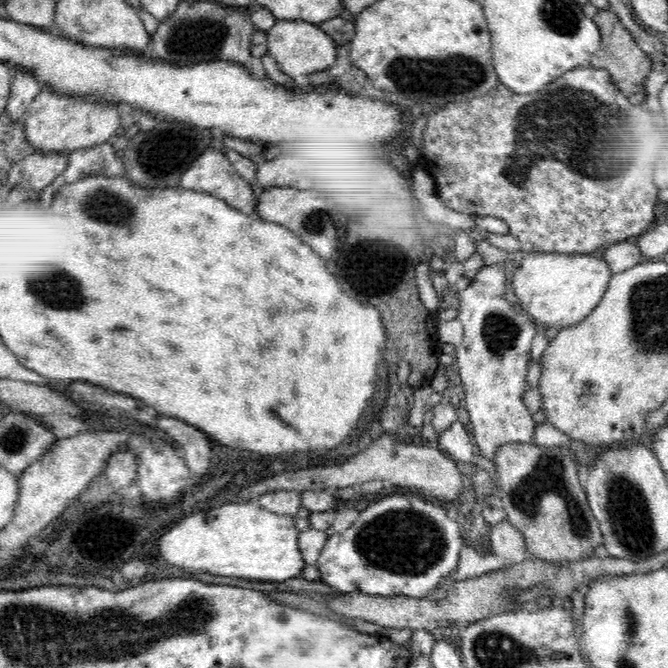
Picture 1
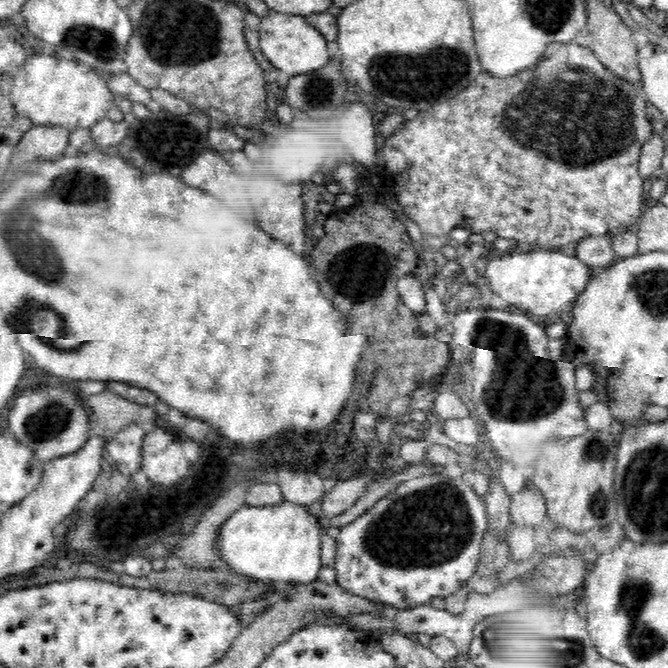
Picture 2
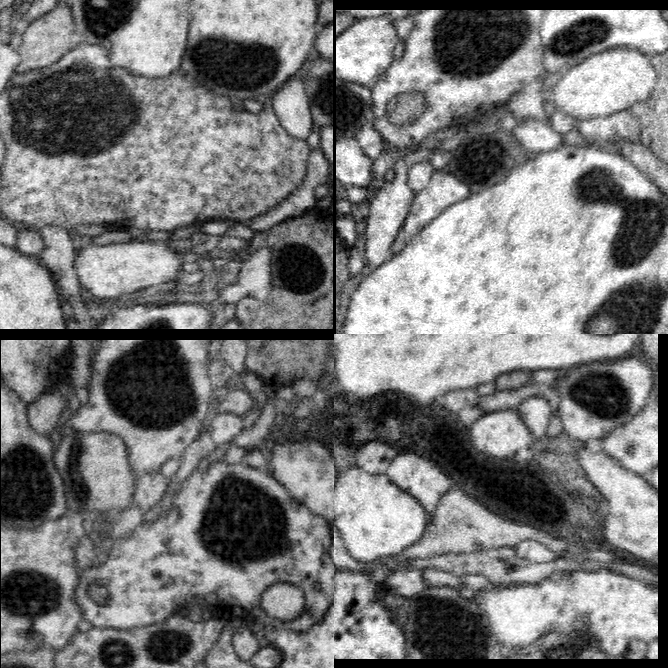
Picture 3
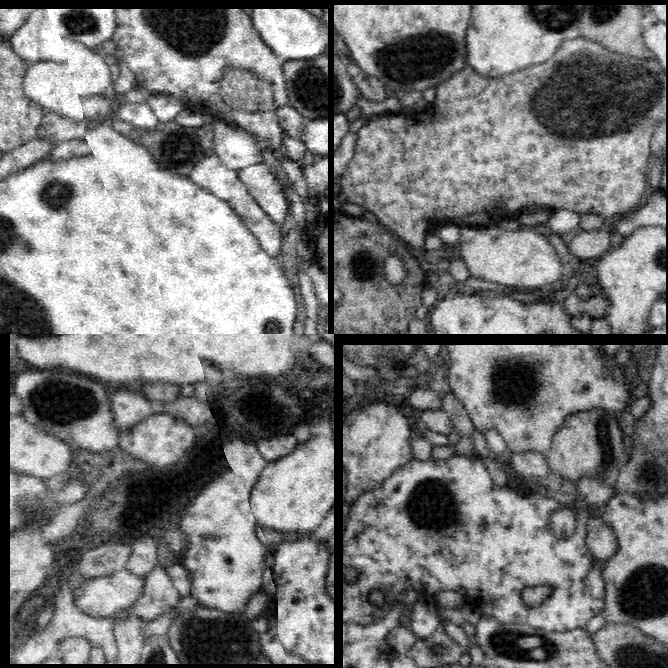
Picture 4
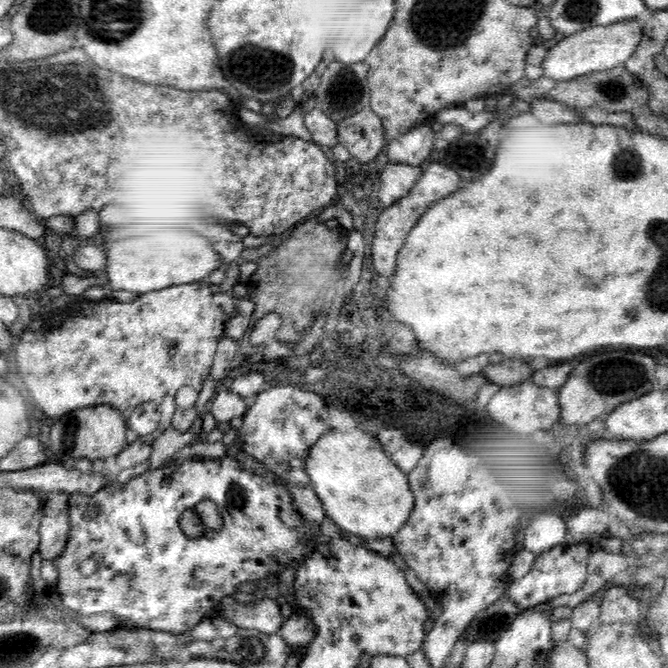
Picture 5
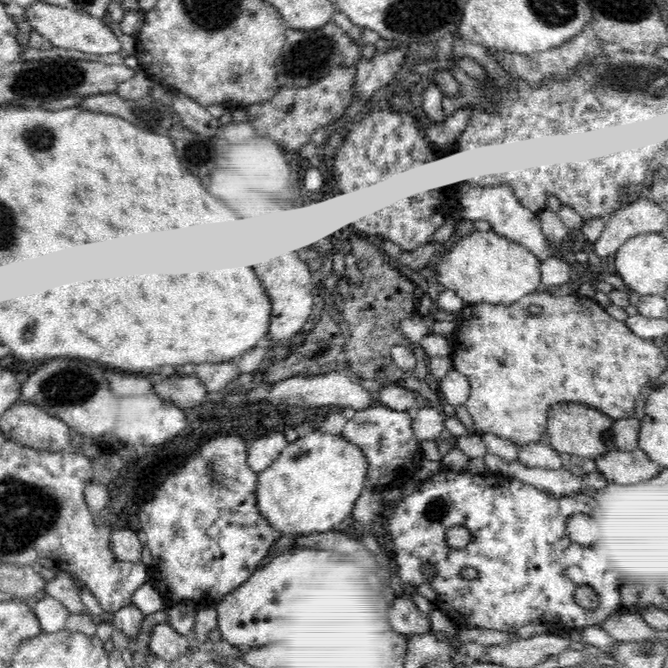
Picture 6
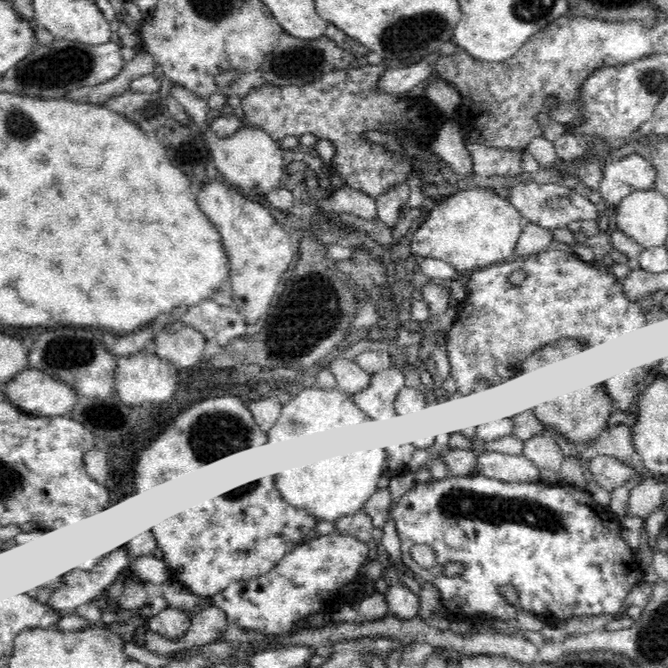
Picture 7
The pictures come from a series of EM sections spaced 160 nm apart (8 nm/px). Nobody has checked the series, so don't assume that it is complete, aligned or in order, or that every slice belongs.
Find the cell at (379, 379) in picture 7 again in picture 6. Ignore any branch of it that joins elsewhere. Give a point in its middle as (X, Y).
(385, 436)

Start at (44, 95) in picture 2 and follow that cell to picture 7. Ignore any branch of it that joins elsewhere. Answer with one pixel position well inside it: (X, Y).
(70, 18)

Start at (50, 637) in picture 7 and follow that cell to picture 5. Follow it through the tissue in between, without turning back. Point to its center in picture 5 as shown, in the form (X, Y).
(622, 665)

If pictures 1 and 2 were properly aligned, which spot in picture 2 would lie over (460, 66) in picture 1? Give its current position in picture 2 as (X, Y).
(445, 67)

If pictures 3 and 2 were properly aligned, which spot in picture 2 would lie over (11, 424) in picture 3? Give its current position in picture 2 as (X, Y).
(667, 413)

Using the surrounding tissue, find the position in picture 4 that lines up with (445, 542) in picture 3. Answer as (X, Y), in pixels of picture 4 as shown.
(223, 562)

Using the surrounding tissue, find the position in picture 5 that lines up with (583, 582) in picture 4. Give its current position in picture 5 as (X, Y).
(78, 581)

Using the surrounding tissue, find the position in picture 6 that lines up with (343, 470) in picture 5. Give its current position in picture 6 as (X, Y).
(318, 486)

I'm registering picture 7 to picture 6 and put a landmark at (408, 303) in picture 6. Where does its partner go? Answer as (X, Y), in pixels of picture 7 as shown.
(394, 275)

